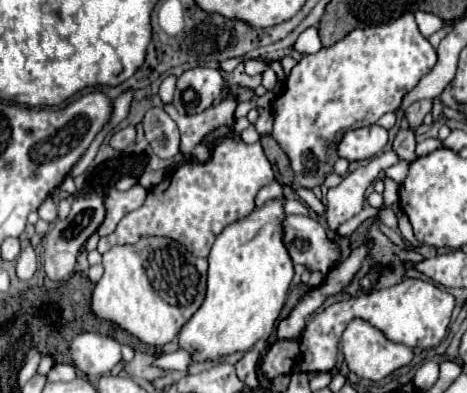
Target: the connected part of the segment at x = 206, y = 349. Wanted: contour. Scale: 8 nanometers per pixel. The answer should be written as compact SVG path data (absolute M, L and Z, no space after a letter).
M270 200L262 208L254 210L244 220L238 220L224 228L220 238L216 238L210 254L208 254L208 282L206 282L206 298L196 314L182 326L178 334L178 346L182 350L192 352L192 364L206 360L220 360L222 356L248 352L258 340L272 334L280 310L286 302L288 288L294 276L294 264L282 242L280 220L284 220L284 200Z

